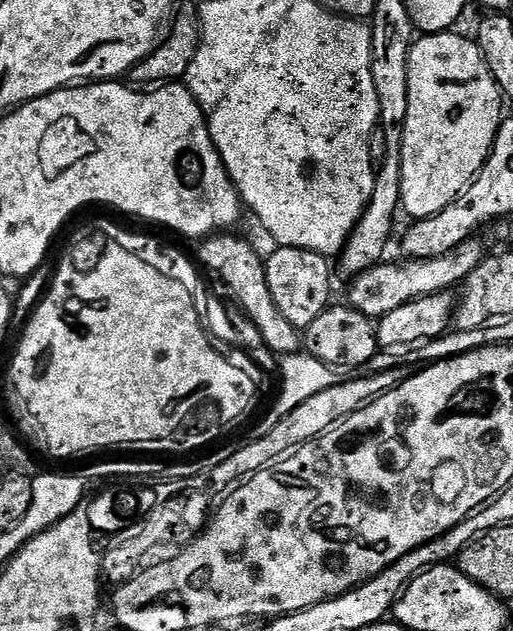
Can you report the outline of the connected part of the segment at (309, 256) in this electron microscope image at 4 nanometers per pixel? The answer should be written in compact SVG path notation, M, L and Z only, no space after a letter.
M278 246L269 255L265 255L266 263L266 279L268 280L268 289L272 292L272 300L276 300L276 308L280 308L280 312L288 320L288 324L299 328L305 328L312 324L312 320L316 320L316 316L320 316L320 312L324 312L326 307L331 305L330 298L330 270L332 274L332 266L328 263L327 255L317 254L311 250L304 248L292 248L291 246Z

